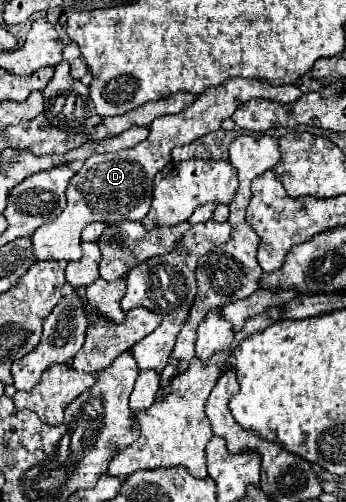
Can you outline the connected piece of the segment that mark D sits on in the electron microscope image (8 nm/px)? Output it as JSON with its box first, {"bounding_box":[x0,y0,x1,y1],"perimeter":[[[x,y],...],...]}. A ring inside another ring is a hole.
{"bounding_box":[32,78,302,260],"perimeter":[[[232,78],[226,84],[212,86],[196,96],[196,100],[178,112],[176,116],[160,116],[150,124],[150,136],[128,150],[120,150],[114,154],[94,154],[90,156],[82,168],[74,174],[66,188],[68,204],[62,214],[52,222],[40,226],[32,234],[34,250],[38,260],[80,260],[80,234],[92,222],[120,222],[120,220],[142,220],[152,204],[152,184],[154,176],[172,160],[170,152],[176,146],[190,144],[192,140],[214,132],[220,128],[222,120],[230,118],[238,106],[242,106],[250,98],[268,98],[278,102],[296,102],[302,96],[300,86],[270,86],[260,80]]]}

